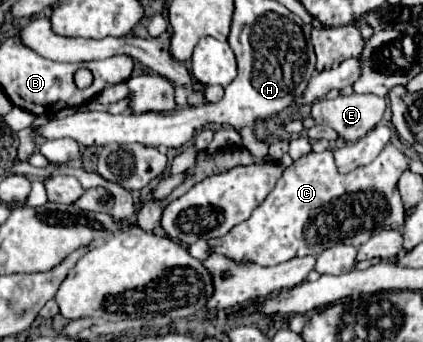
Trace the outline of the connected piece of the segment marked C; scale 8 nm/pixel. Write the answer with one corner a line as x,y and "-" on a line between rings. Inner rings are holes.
387,145
381,155
371,161
369,165
357,167
351,173
339,173
333,156
333,151
325,150
323,153
307,153
293,161
277,181
275,189
265,197
265,201
251,213
251,217
239,225
235,225
225,237
211,239
215,253
227,255
239,263
259,263
259,265
279,265
283,261
289,261
293,257
305,257
313,255
317,257
325,249
347,243
353,247
363,245
373,233
381,229
399,229
399,225
405,223
405,209
397,191
397,181
407,169
407,157
395,147

